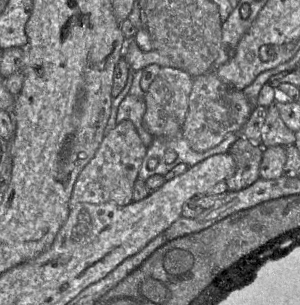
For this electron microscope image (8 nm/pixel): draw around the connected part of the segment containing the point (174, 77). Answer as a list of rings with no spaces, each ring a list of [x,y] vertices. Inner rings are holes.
[[[161,67],[144,95],[146,111],[143,116],[143,125],[153,137],[181,136],[181,128],[188,111],[188,98],[193,79],[191,75],[181,69]]]

